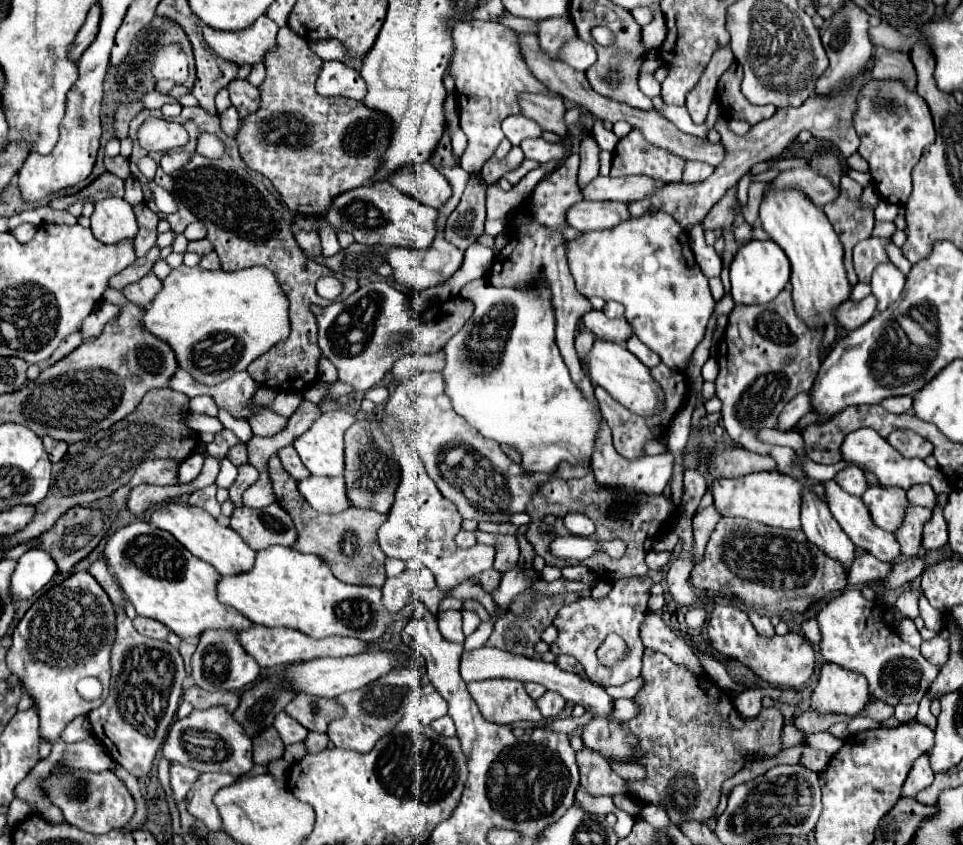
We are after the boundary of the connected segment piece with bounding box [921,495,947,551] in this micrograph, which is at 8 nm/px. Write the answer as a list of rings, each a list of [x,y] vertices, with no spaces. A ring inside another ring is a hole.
[[[939,495],[939,507],[933,511],[933,517],[931,521],[925,523],[923,527],[923,541],[921,545],[929,551],[929,549],[939,549],[947,543],[947,525],[945,525],[945,519],[943,519],[943,513],[941,513],[941,505],[945,505],[947,501],[947,495]]]

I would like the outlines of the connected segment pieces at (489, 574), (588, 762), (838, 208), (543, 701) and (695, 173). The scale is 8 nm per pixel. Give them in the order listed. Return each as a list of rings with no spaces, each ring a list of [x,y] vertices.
[[[489,569],[489,571],[479,573],[479,575],[473,575],[473,577],[469,577],[469,579],[475,581],[475,583],[479,583],[487,593],[493,593],[493,591],[499,587],[499,583],[501,583],[503,573],[501,573],[501,571],[495,571],[495,569]]]
[[[583,749],[577,753],[577,765],[581,771],[581,787],[591,795],[625,795],[625,781],[609,767],[605,757],[597,751]]]
[[[845,175],[845,177],[841,177],[841,197],[837,197],[837,201],[823,207],[825,215],[829,217],[831,225],[835,227],[835,233],[839,235],[839,239],[843,243],[843,249],[845,249],[843,263],[845,263],[851,285],[857,285],[851,251],[857,241],[871,237],[871,231],[875,225],[873,211],[863,211],[857,207],[857,199],[859,199],[861,191],[863,191],[863,187]]]
[[[547,691],[545,695],[541,695],[535,703],[537,703],[537,709],[541,711],[541,715],[545,719],[551,719],[551,717],[559,715],[565,707],[565,699],[559,693],[553,693],[553,691]]]
[[[687,161],[685,171],[683,171],[683,181],[685,183],[699,183],[699,181],[705,181],[711,173],[713,173],[711,165],[699,163],[699,161]]]

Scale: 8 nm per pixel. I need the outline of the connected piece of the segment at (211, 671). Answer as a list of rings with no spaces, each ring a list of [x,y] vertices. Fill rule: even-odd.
[[[207,629],[201,633],[199,645],[191,657],[191,667],[193,667],[191,677],[201,689],[235,691],[243,689],[245,685],[253,683],[259,677],[257,661],[249,653],[245,653],[237,635],[239,633],[235,629]]]

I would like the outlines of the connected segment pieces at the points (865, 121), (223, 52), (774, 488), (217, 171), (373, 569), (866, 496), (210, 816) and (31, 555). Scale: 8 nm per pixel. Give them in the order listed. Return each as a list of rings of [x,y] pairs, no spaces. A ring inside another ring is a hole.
[[[869,79],[859,97],[855,131],[861,139],[859,155],[869,163],[879,195],[895,205],[905,205],[911,195],[911,171],[923,149],[935,141],[935,127],[925,99],[905,89],[901,81]]]
[[[267,15],[257,17],[247,29],[241,31],[217,31],[205,25],[203,35],[207,45],[223,59],[233,61],[237,65],[249,63],[255,65],[263,61],[263,55],[275,47],[277,23]]]
[[[759,471],[735,479],[713,479],[711,481],[713,505],[725,517],[743,517],[749,521],[761,521],[771,527],[797,529],[799,523],[799,505],[803,481],[789,479],[779,471]]]
[[[183,107],[181,115],[177,117],[177,123],[181,123],[187,133],[189,133],[189,143],[183,147],[183,151],[191,153],[191,161],[185,165],[185,169],[179,169],[171,175],[167,175],[163,169],[157,169],[153,179],[147,179],[137,163],[143,155],[151,157],[155,163],[159,163],[159,159],[163,157],[163,153],[157,151],[145,151],[139,141],[137,141],[137,129],[139,125],[146,120],[146,115],[160,117],[160,109],[151,111],[144,109],[133,121],[131,121],[131,129],[129,129],[129,137],[133,139],[133,153],[129,157],[131,163],[131,173],[135,179],[139,179],[141,187],[143,187],[143,195],[145,195],[145,205],[159,217],[159,219],[167,219],[171,223],[171,231],[175,233],[183,233],[185,227],[193,221],[201,221],[207,229],[207,239],[213,243],[219,259],[221,259],[221,269],[223,271],[239,271],[239,269],[247,269],[253,265],[263,265],[267,267],[275,277],[277,283],[281,285],[285,297],[289,299],[289,319],[291,319],[291,335],[285,341],[279,341],[277,345],[273,345],[267,353],[263,353],[261,357],[257,357],[247,371],[251,373],[251,377],[263,385],[269,385],[275,391],[281,389],[289,389],[289,391],[307,391],[311,389],[317,381],[317,359],[321,357],[321,349],[317,345],[317,319],[315,315],[309,311],[309,303],[315,303],[319,307],[327,307],[331,301],[323,299],[317,295],[315,291],[315,283],[319,277],[323,275],[337,275],[335,271],[331,271],[325,265],[319,265],[317,261],[309,259],[301,247],[297,245],[297,239],[293,235],[293,217],[295,213],[283,203],[283,199],[279,197],[279,193],[275,191],[273,183],[263,177],[261,173],[249,169],[239,151],[237,151],[237,143],[235,137],[229,137],[223,133],[221,125],[219,125],[219,115],[209,113],[203,107]],[[203,131],[215,131],[227,145],[227,153],[221,159],[205,159],[201,155],[195,155],[195,143],[197,143],[197,135]],[[149,183],[155,183],[163,189],[167,189],[179,209],[171,215],[161,213],[155,205],[153,199],[153,191],[149,189]]]
[[[277,455],[269,459],[269,479],[273,485],[273,493],[277,497],[277,503],[291,515],[299,539],[293,545],[293,549],[301,553],[313,553],[329,563],[333,575],[341,579],[343,583],[353,585],[369,585],[369,587],[381,587],[385,583],[385,553],[381,553],[377,531],[387,521],[387,515],[381,515],[377,511],[369,509],[357,509],[349,507],[337,515],[323,515],[317,513],[313,507],[307,505],[307,501],[297,491],[297,483],[289,473],[283,469]]]
[[[868,487],[861,497],[869,509],[871,519],[883,531],[895,531],[903,521],[903,513],[907,503],[903,489],[893,487]]]
[[[203,773],[193,783],[193,787],[187,793],[187,811],[203,821],[209,829],[221,829],[221,817],[217,807],[213,805],[213,795],[225,785],[231,785],[235,779],[225,773]]]
[[[29,549],[19,561],[11,575],[11,597],[27,599],[35,595],[43,585],[51,581],[57,567],[55,561],[41,549]]]

